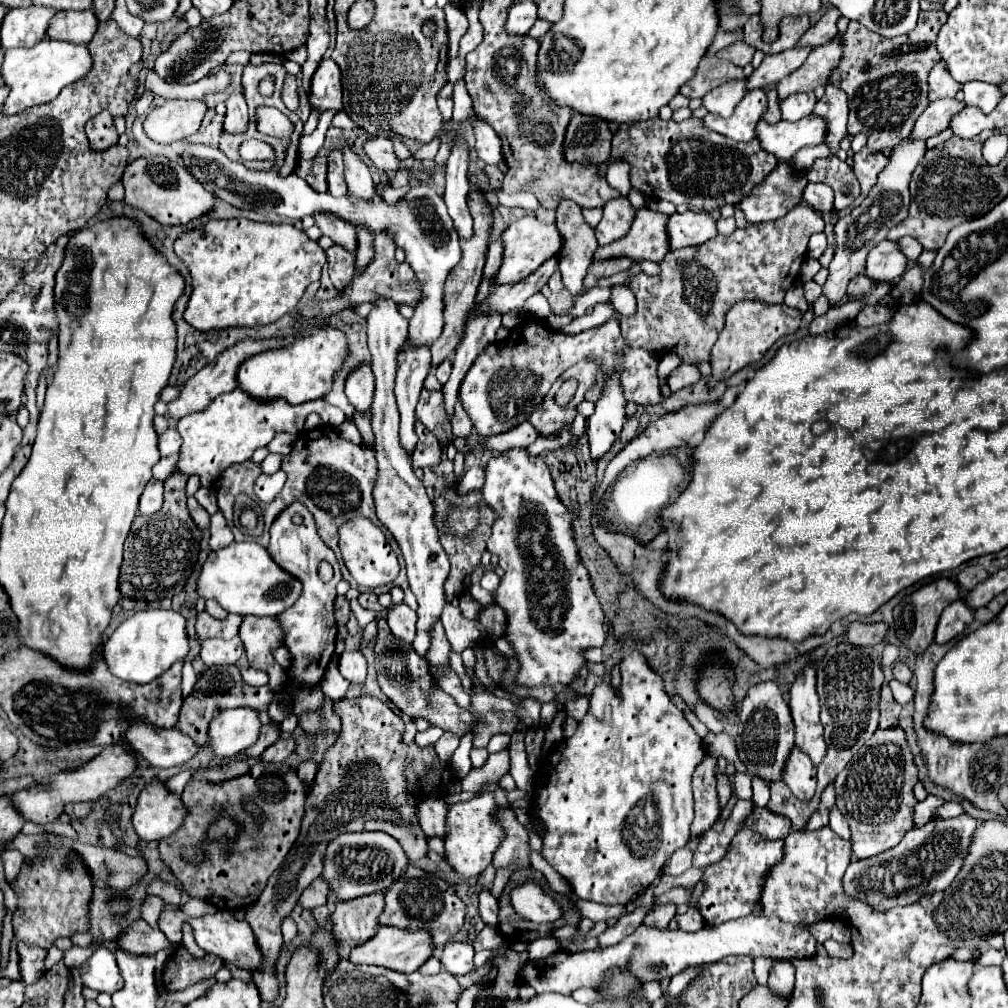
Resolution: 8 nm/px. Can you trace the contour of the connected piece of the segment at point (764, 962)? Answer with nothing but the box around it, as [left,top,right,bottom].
[753,957,777,985]

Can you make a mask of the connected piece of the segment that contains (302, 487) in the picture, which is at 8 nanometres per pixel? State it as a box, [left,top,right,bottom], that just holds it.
[259,428,418,609]

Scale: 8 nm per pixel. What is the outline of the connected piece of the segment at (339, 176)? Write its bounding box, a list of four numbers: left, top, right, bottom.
[327,150,347,196]

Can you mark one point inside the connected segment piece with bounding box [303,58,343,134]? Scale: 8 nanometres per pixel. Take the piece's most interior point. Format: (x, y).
(326, 92)

